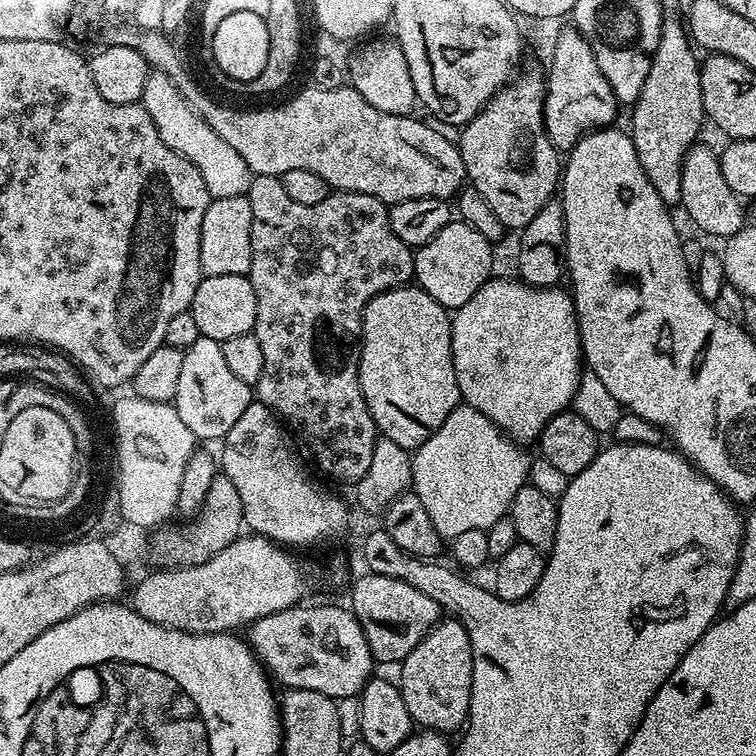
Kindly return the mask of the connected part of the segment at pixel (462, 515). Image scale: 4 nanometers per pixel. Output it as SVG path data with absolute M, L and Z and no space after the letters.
M463 402L452 411L450 418L446 418L446 422L442 422L442 426L438 426L438 430L434 430L434 434L430 434L430 438L426 438L426 442L422 442L420 448L415 449L411 457L411 487L426 514L430 514L430 522L434 522L434 530L438 530L441 538L451 538L465 530L486 530L509 515L514 494L518 494L528 480L530 456L524 452L527 451L510 442L477 408Z

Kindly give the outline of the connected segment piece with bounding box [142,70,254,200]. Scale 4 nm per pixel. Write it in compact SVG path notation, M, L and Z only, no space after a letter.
M149 71L148 81L142 97L144 109L154 118L154 126L158 126L158 134L170 150L182 154L202 174L202 182L206 182L206 190L212 200L218 198L234 198L247 193L254 173L248 169L246 162L223 138L218 138L210 126L206 126L203 118L196 113L188 99L170 82L166 74Z

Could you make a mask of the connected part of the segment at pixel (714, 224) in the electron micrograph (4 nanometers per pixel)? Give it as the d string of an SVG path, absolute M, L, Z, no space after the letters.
M702 142L692 144L684 155L680 170L680 204L688 211L689 218L712 236L729 238L746 224L744 212L740 209L741 201L730 190L730 186L726 186L726 178L722 178L717 149Z

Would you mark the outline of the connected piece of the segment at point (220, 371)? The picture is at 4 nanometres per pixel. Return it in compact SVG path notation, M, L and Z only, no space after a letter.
M200 335L189 348L183 349L182 371L174 401L178 418L186 422L197 441L223 441L224 436L238 422L238 418L254 402L253 389L237 378L222 355L220 341Z

